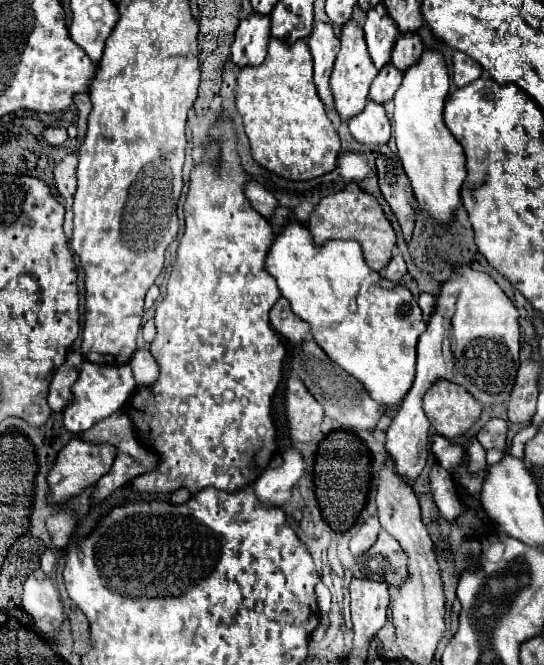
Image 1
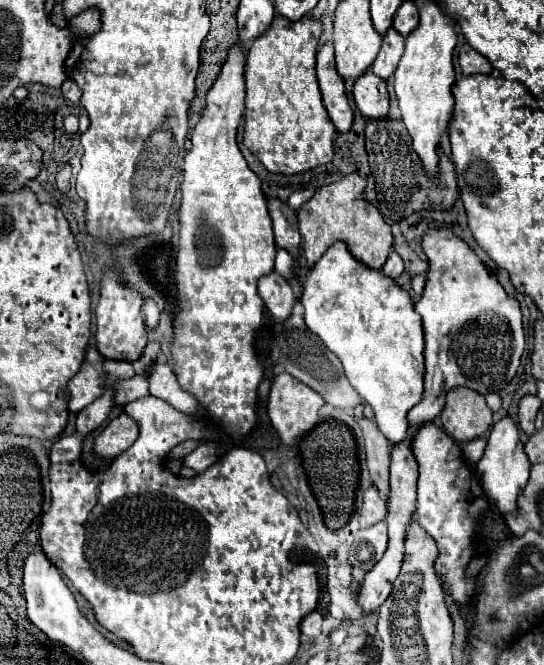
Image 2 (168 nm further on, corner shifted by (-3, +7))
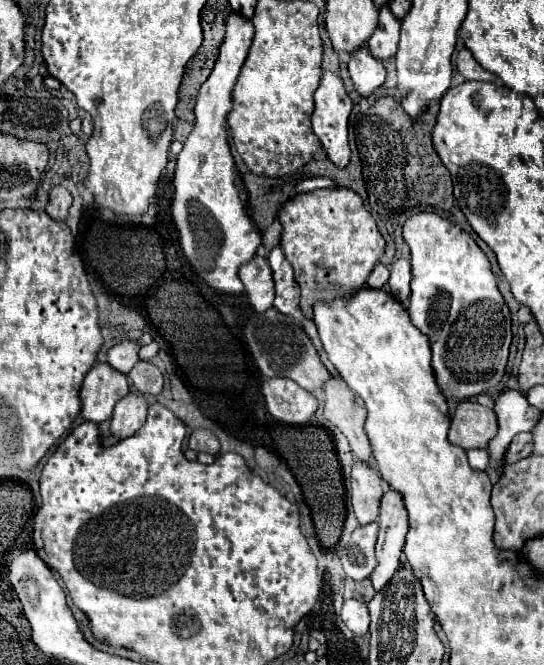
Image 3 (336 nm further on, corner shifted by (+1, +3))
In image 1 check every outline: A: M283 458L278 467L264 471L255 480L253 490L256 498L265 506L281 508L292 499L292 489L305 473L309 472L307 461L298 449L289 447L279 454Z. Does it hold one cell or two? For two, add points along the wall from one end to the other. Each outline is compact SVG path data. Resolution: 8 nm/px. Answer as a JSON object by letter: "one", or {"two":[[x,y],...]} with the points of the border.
{"A":"one"}

